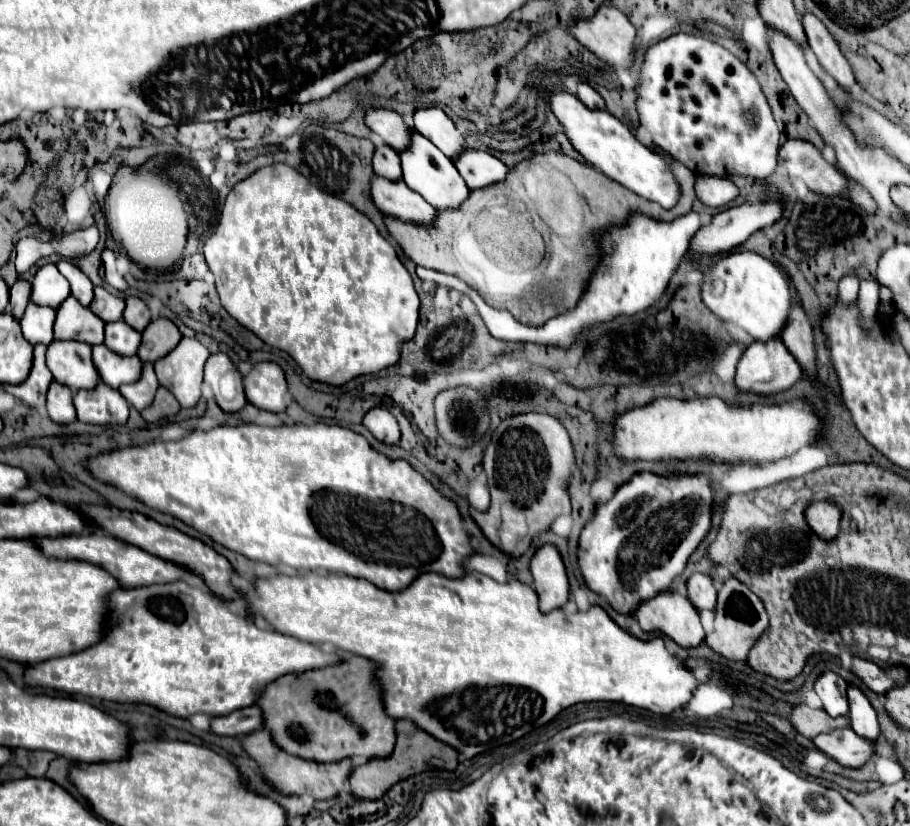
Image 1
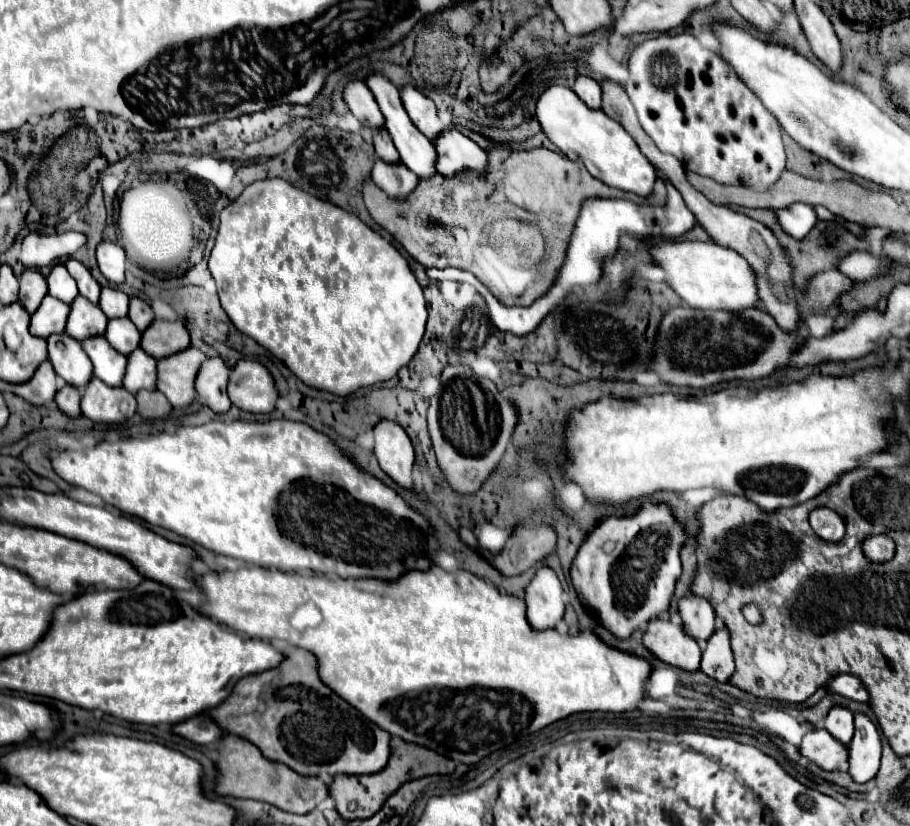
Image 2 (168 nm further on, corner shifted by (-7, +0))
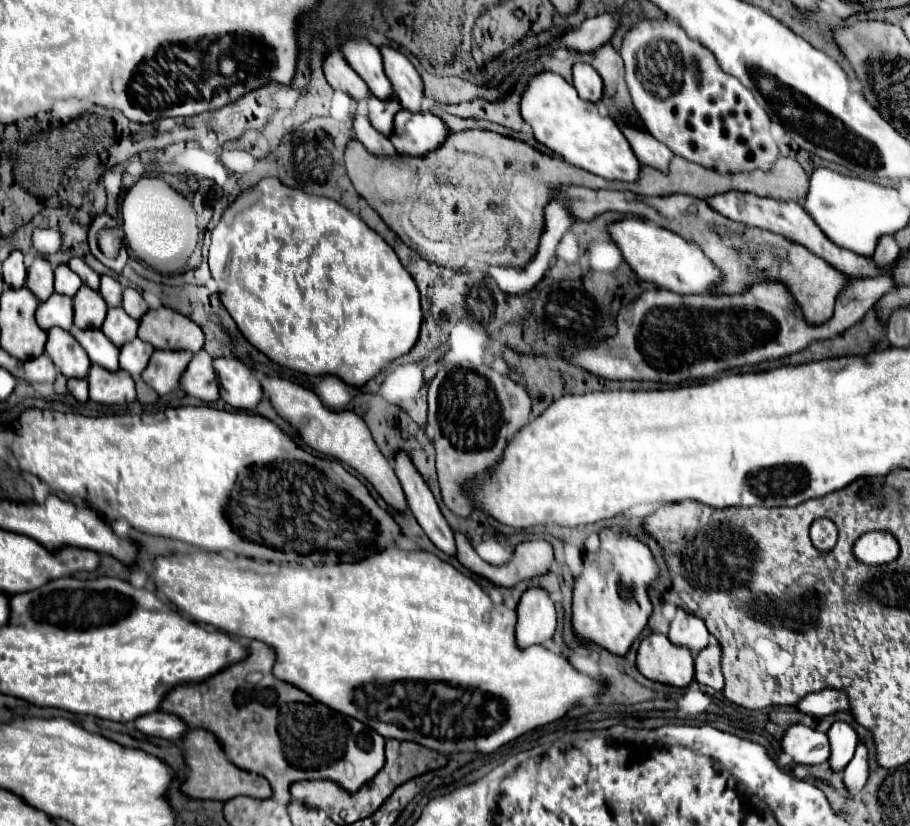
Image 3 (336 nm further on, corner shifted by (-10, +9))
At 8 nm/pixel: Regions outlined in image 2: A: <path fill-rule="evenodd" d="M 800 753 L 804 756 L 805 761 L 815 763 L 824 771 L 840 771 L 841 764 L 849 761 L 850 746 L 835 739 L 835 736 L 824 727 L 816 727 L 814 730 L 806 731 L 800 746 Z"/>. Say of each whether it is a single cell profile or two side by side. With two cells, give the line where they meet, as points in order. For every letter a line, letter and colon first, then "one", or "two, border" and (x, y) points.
A: one

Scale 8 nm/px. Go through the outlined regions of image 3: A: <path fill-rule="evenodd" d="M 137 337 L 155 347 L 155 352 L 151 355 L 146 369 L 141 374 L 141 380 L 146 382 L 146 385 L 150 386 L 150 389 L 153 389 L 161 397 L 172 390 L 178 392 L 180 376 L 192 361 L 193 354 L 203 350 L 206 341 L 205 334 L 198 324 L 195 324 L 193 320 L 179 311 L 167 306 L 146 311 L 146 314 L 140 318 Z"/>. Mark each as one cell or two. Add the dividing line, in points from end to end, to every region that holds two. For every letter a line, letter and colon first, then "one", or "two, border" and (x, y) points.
A: two, border (155, 350), (188, 349), (193, 353)

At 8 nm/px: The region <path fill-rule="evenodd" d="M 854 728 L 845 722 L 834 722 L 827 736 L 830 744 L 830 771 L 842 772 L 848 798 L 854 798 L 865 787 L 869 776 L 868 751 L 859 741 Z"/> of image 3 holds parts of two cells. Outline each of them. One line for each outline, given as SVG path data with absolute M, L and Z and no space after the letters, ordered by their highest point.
M834 722L827 736L830 744L830 771L843 772L854 757L857 744L860 743L854 728L845 722Z
M864 743L857 744L854 757L842 772L842 782L848 798L854 798L865 787L869 776L868 751Z

